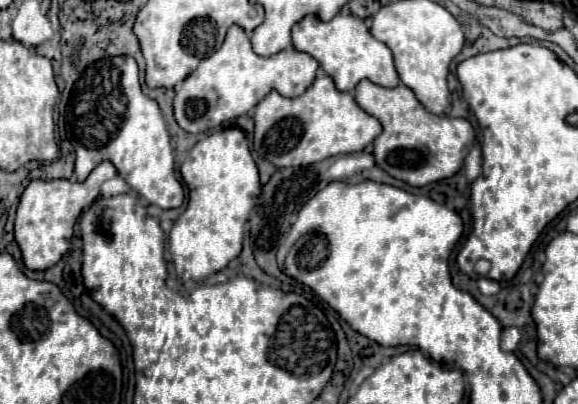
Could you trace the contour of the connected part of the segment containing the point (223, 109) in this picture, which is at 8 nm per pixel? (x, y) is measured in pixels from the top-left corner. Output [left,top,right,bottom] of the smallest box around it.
[174,25,318,133]

